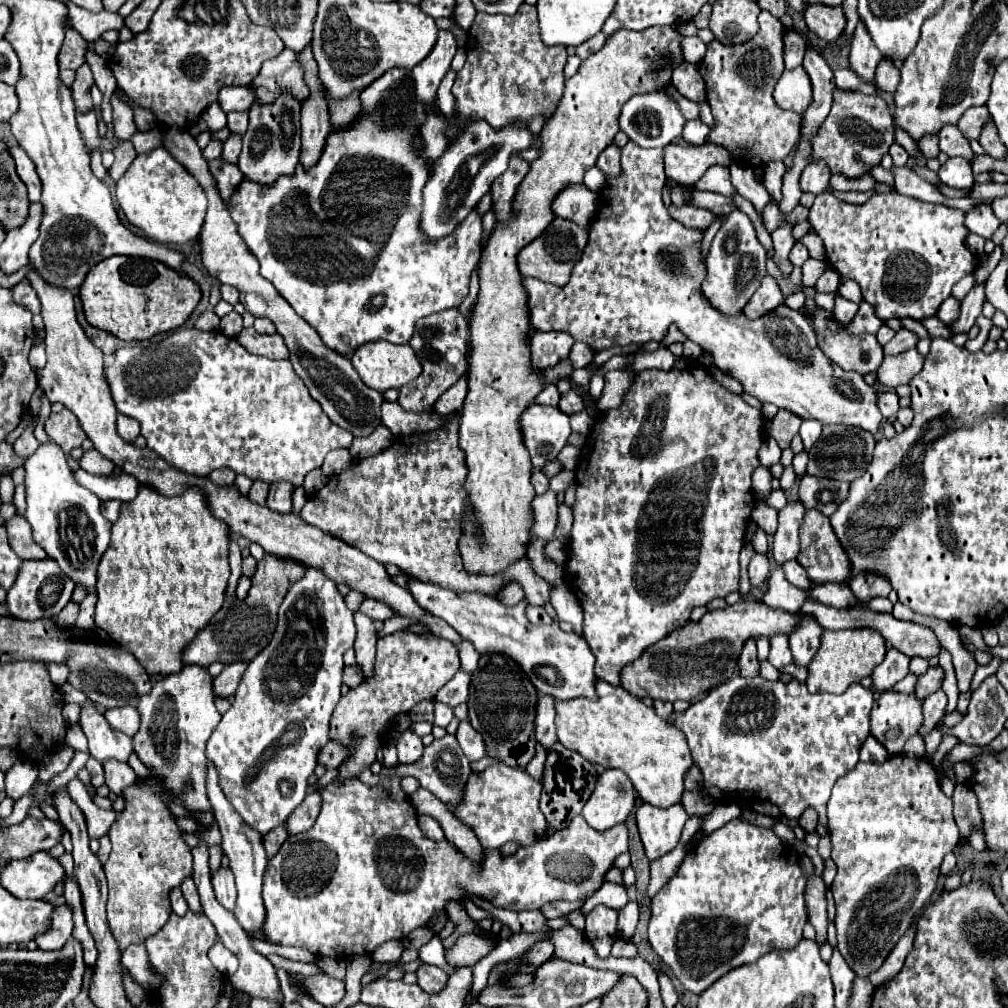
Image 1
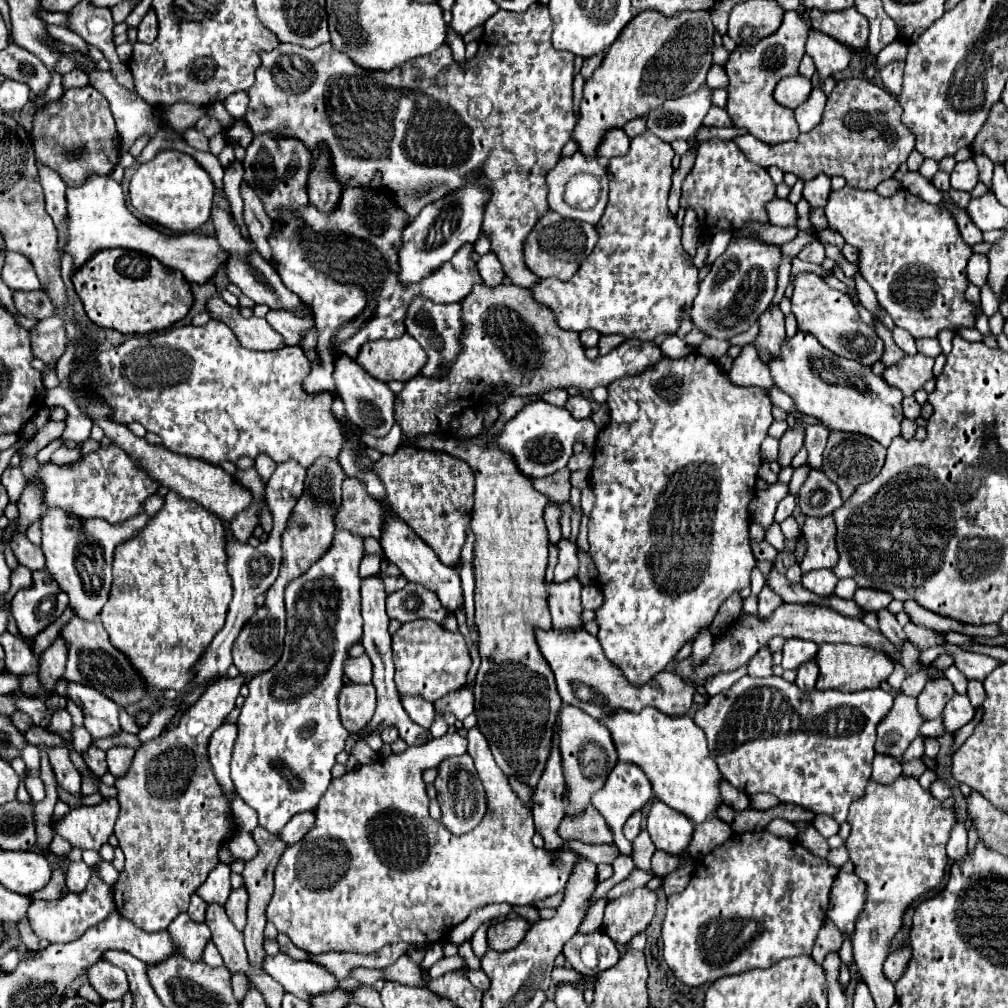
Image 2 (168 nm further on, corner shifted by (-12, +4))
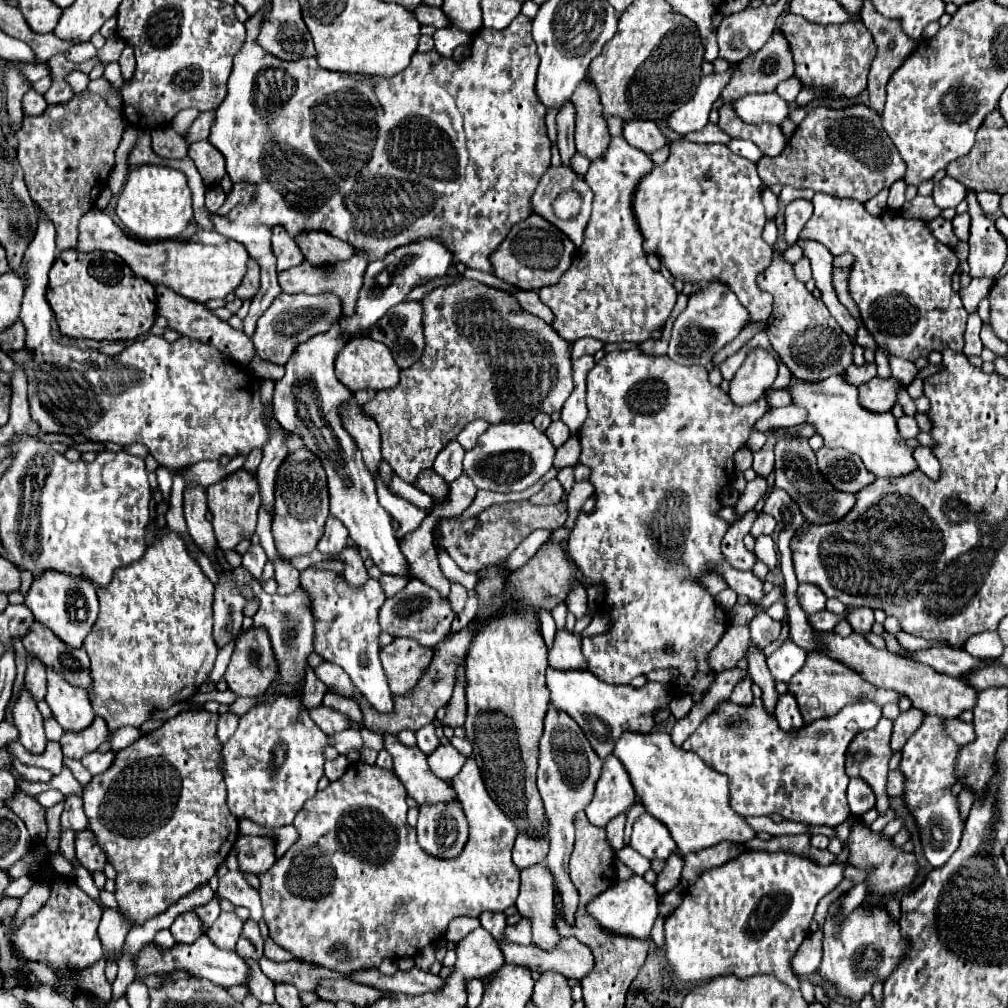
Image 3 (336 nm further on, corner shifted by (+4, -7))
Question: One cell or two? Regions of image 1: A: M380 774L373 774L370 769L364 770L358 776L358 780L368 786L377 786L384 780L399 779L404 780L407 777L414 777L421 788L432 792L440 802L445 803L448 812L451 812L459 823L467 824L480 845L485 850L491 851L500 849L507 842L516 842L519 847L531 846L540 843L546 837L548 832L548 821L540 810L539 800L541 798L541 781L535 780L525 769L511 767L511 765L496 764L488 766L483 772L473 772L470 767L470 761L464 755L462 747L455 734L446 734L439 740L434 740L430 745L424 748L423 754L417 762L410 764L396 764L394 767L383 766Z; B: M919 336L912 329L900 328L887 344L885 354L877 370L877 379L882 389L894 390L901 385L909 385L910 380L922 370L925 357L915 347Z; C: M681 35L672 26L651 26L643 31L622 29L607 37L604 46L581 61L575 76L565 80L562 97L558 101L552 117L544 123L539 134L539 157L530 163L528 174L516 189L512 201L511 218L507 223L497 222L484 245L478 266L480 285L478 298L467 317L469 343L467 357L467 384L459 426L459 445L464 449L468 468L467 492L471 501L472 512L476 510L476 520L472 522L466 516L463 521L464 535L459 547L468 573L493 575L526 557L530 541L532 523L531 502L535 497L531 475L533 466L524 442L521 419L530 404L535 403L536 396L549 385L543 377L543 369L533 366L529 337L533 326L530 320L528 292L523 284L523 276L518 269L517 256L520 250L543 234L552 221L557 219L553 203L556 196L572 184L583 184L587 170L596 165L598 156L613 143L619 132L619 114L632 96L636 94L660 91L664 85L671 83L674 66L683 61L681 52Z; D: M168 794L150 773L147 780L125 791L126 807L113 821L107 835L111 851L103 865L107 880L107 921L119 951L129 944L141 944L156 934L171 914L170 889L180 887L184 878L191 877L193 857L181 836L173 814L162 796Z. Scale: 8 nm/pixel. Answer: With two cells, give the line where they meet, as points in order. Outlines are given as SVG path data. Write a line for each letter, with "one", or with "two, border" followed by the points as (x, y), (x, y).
A: two, border (472, 772), (461, 789), (458, 801), (445, 804)
B: two, border (914, 347), (912, 346), (899, 353), (885, 356)
C: one
D: one

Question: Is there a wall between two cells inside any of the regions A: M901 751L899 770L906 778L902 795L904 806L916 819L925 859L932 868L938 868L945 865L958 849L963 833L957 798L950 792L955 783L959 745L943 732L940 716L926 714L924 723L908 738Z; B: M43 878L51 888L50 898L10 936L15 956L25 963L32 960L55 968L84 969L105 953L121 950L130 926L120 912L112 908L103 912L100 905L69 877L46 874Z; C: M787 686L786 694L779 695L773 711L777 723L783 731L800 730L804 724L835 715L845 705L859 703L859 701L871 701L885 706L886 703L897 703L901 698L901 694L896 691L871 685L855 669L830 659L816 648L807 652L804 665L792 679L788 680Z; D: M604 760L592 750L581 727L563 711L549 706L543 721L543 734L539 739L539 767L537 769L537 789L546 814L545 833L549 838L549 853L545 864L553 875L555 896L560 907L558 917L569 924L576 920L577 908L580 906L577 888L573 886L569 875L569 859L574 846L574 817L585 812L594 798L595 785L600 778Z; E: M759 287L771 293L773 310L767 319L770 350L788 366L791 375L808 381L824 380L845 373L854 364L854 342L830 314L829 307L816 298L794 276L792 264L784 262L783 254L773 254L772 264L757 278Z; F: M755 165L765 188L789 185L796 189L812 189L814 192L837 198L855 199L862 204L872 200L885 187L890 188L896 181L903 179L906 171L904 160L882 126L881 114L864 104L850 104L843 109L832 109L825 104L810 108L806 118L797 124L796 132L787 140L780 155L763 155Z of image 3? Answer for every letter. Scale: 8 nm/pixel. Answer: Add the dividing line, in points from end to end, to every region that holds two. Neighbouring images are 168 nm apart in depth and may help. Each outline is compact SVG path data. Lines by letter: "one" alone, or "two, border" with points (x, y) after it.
A: one
B: two, border (103, 912), (98, 923), (97, 935), (104, 954)
C: two, border (787, 692), (790, 691), (793, 694), (802, 720), (805, 723)
D: one
E: one
F: one

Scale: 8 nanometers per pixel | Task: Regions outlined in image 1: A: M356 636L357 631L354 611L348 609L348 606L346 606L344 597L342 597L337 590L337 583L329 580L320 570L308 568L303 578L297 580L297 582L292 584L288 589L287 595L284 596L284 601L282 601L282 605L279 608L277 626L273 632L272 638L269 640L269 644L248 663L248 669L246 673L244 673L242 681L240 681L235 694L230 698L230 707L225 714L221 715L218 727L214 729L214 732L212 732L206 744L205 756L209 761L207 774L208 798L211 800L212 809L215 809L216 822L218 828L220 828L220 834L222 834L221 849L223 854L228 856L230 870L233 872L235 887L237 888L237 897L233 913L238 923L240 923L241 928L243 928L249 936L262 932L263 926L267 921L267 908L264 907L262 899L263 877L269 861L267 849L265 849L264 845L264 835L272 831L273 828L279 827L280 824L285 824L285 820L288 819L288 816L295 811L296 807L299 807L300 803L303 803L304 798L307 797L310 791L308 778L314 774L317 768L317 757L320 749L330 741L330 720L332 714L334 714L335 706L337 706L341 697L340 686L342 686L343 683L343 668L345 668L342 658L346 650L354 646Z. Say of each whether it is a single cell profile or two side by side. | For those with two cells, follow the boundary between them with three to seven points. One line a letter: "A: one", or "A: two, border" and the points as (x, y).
A: two, border (209, 763), (216, 770), (218, 785), (224, 797), (249, 827), (253, 827), (263, 835)

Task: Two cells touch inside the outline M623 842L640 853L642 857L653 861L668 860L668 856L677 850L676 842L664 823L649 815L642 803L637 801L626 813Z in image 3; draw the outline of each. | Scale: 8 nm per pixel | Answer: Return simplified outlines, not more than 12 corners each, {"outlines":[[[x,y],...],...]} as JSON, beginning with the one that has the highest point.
{"outlines":[[[637,801],[626,813],[623,842],[629,845],[636,819],[645,813]],[[647,812],[629,845],[650,861],[677,850],[664,823]]]}

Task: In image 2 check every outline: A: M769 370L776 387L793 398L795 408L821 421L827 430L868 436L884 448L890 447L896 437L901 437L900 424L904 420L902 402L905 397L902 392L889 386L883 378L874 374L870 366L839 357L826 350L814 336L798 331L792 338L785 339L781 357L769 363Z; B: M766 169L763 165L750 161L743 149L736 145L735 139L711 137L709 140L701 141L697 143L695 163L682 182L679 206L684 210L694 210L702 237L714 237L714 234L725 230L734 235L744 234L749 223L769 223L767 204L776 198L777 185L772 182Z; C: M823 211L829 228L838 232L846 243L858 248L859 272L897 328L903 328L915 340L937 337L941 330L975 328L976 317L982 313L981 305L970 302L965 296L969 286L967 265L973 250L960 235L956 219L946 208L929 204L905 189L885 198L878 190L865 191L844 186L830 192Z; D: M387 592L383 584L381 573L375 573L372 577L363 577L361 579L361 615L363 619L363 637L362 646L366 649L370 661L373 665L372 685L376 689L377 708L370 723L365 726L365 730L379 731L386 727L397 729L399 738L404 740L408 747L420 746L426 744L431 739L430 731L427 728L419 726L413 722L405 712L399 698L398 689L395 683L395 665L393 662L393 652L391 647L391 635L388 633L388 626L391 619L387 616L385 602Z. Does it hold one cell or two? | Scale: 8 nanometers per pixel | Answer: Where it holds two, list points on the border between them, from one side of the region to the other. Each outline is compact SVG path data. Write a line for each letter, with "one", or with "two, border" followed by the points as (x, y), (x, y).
A: one
B: one
C: one
D: one

